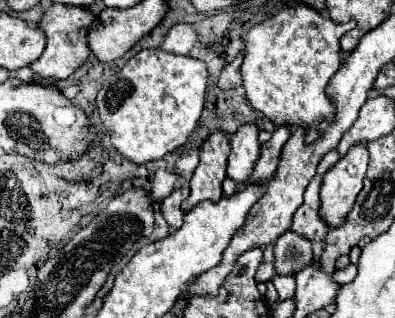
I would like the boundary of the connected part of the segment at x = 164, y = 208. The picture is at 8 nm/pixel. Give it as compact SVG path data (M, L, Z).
M175 190L171 196L167 196L163 202L161 202L161 212L167 220L167 224L171 228L179 228L183 226L183 210L181 210L181 202L185 200L185 190Z

